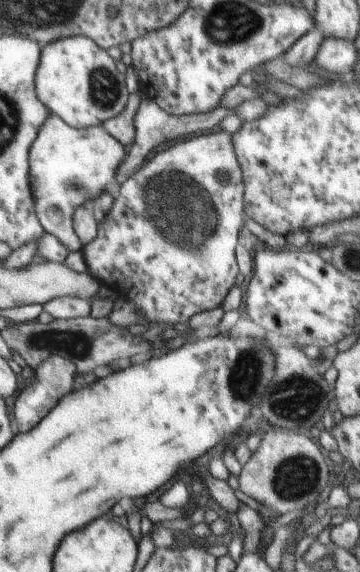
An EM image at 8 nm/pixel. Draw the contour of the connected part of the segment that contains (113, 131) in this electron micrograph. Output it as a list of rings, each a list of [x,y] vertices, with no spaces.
[[[138,90],[134,94],[129,94],[125,110],[122,110],[117,116],[101,124],[113,138],[116,138],[126,147],[134,143],[134,116],[142,98],[143,94],[141,94],[141,90]]]

